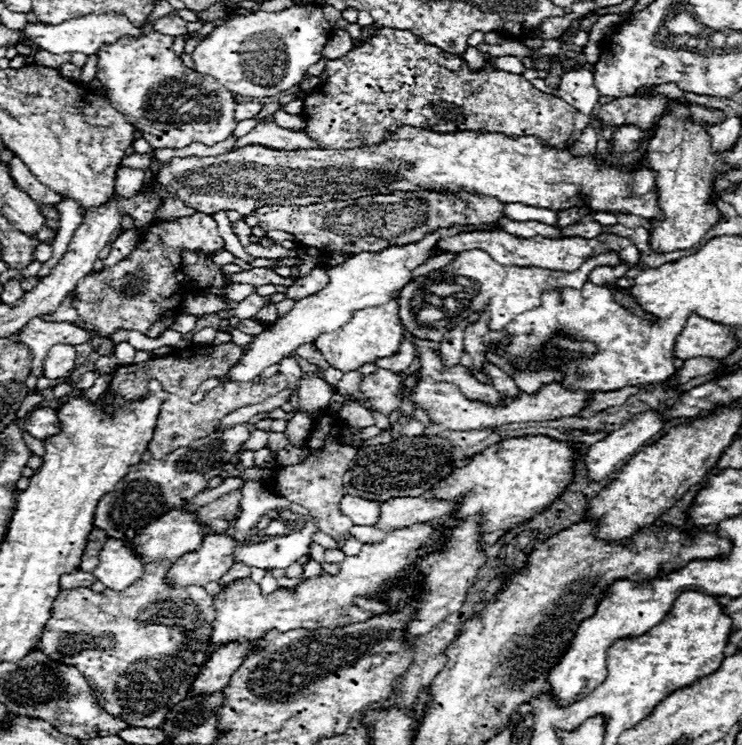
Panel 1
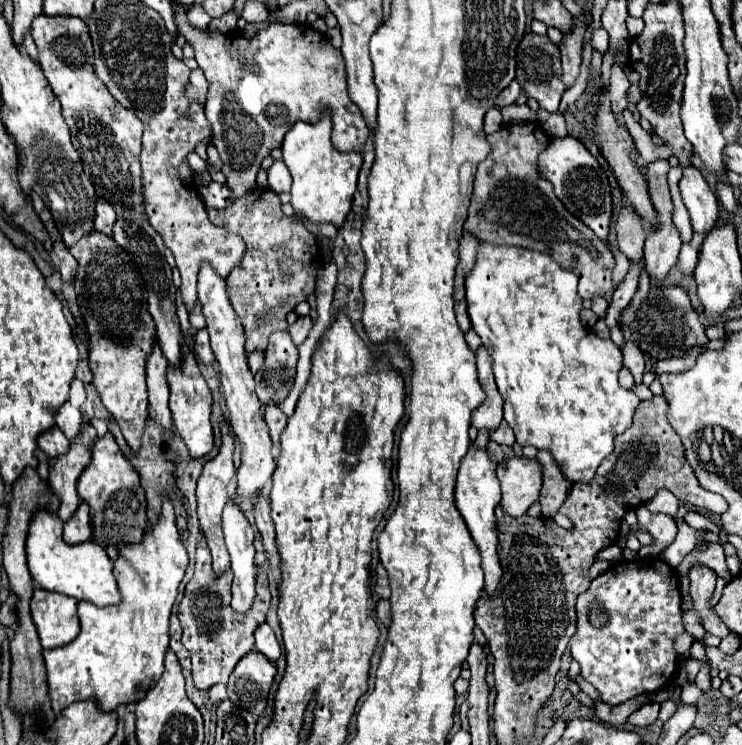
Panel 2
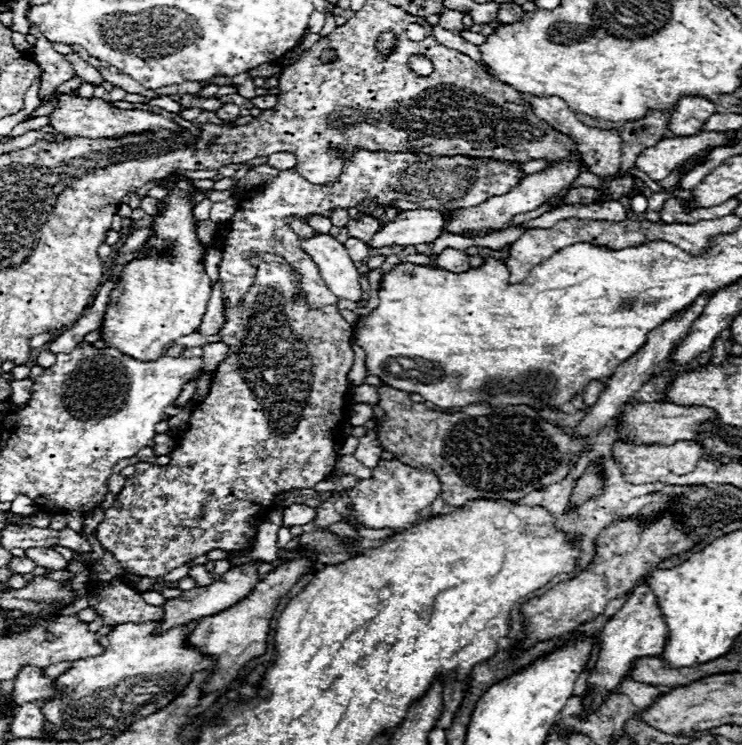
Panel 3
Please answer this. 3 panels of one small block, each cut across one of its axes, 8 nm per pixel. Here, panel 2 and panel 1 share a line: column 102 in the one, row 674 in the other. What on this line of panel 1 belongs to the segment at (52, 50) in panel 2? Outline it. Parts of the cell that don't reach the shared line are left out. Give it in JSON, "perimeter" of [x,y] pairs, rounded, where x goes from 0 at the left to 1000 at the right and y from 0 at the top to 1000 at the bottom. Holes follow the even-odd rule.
{"perimeter":[[[226,752],[197,757],[194,776],[175,787],[167,797],[146,792],[129,797],[121,789],[84,792],[70,811],[70,830],[62,835],[54,856],[54,870],[78,889],[100,891],[119,910],[121,921],[135,937],[135,948],[148,958],[159,958],[178,974],[216,974],[224,966],[226,953],[248,940],[286,878],[283,854],[286,835],[291,827],[288,800],[283,800],[275,787],[235,789],[224,781],[224,768],[229,765]]]}

